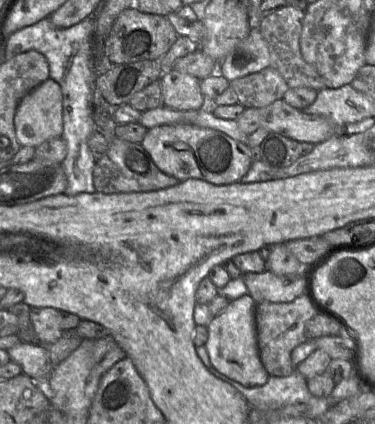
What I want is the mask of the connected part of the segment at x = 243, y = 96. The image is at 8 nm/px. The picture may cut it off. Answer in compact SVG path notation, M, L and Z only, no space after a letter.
M272 67L230 81L237 97L238 104L245 108L263 108L269 104L283 100L289 89L281 74Z

